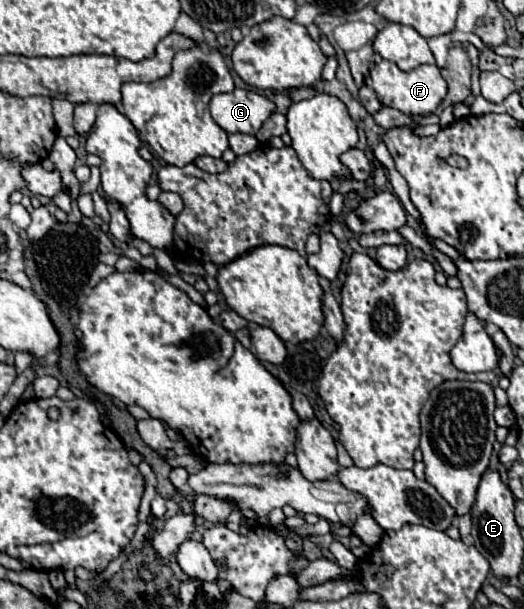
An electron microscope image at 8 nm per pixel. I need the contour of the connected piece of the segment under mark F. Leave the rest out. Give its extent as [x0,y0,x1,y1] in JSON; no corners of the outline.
[370,61,448,115]

